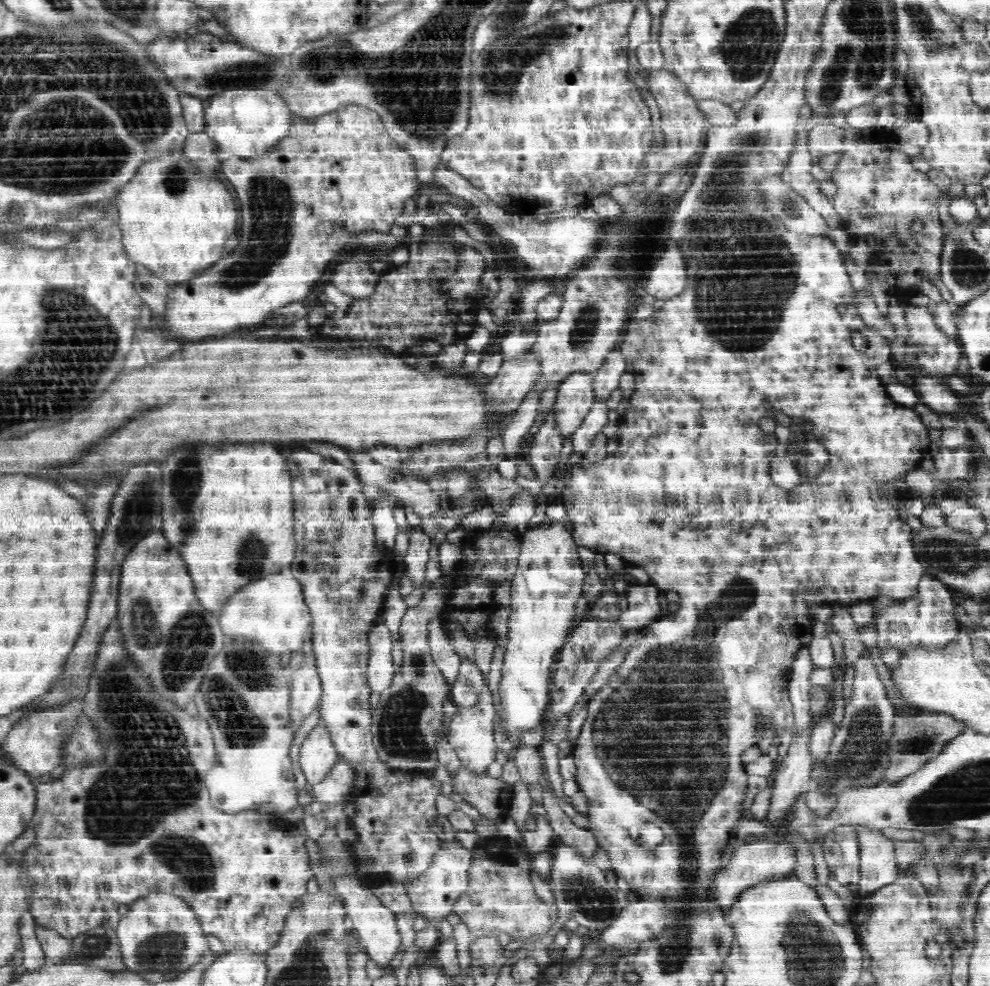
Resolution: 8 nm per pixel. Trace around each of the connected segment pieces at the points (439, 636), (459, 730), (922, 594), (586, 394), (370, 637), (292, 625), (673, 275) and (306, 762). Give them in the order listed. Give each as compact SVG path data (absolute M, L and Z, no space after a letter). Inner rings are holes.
M441 618L432 619L427 624L427 629L430 654L451 685L458 678L458 664L462 658L450 643Z
M488 684L480 690L476 704L459 707L459 711L449 720L447 741L462 763L462 768L470 775L480 776L487 772L488 766L496 760L496 742L494 741L494 720L496 720L494 698Z
M927 574L922 578L922 584L918 588L918 596L912 596L910 600L898 602L882 612L876 612L878 616L872 614L872 604L870 602L862 602L858 606L850 606L850 612L856 627L859 631L868 628L874 622L877 632L877 642L879 649L886 651L887 649L898 649L899 651L907 650L911 647L930 647L942 646L948 644L956 632L958 632L957 621L952 618L950 610L957 602L952 598L955 594L948 586L944 586L938 580L932 580Z
M574 373L556 389L554 406L554 429L564 438L572 438L592 408L592 378L589 374Z
M380 618L367 634L367 646L370 648L370 660L367 673L371 689L378 693L388 688L394 678L393 643L385 620Z
M289 567L270 572L269 576L242 588L230 600L219 622L227 638L258 641L270 653L282 655L286 652L293 654L302 647L314 620L304 597L304 589Z
M674 244L670 246L664 256L658 260L654 272L652 272L652 282L648 284L648 292L656 298L672 298L684 290L688 284L688 268L686 268L686 256L682 246Z
M317 725L299 748L299 764L307 784L314 786L324 780L338 762L338 753L323 726Z

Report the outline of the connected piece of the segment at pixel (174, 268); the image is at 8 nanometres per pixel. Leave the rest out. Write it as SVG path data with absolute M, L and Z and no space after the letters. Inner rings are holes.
M180 150L176 152L176 156L172 154L150 160L142 164L138 174L128 184L124 184L114 198L122 232L122 246L128 258L168 283L185 283L196 278L212 264L220 262L220 258L226 256L226 238L239 230L238 204L230 194L230 186L193 174L188 166L189 163L182 158Z

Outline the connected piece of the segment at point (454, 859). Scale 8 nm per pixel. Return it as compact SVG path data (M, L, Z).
M457 840L451 843L443 842L442 848L434 858L434 866L428 869L421 879L407 891L414 910L429 919L429 923L422 930L415 933L413 944L420 949L428 950L432 944L439 942L439 923L442 918L453 917L453 906L456 899L462 896L468 888L468 869L471 866L472 852L464 848Z

